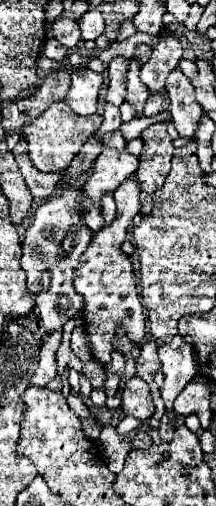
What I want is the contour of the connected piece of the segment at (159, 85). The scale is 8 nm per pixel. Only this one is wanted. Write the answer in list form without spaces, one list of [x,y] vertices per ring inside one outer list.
[[[178,38],[174,42],[160,42],[154,46],[154,52],[146,64],[142,64],[140,78],[148,86],[152,94],[166,94],[166,76],[172,66],[176,66],[182,58],[182,44]]]

